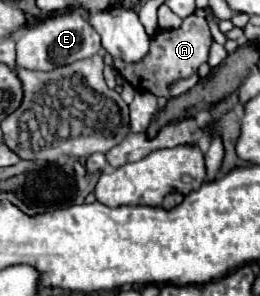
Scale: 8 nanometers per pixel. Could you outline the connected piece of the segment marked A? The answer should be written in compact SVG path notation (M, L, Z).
M189 16L183 20L183 26L177 30L165 30L165 32L157 32L151 38L151 50L149 54L137 62L137 64L127 64L123 60L115 60L113 68L127 80L131 82L131 86L135 90L147 90L155 96L165 96L169 98L169 86L175 80L181 78L189 78L193 74L197 74L199 66L203 62L207 62L207 54L209 54L209 46L211 46L211 32L209 26L205 22L205 18L201 16Z

